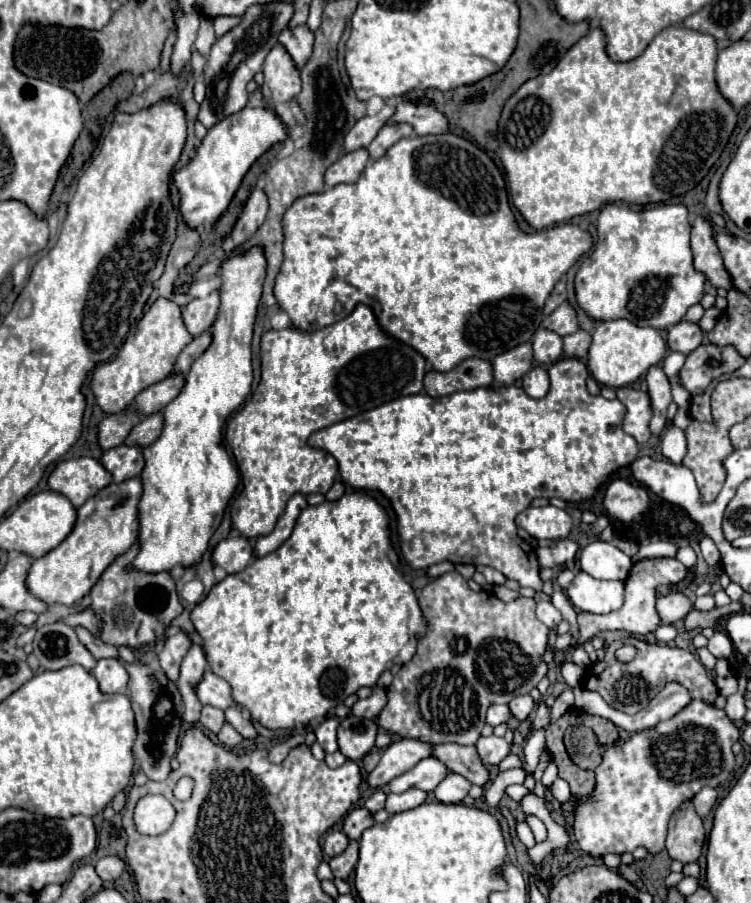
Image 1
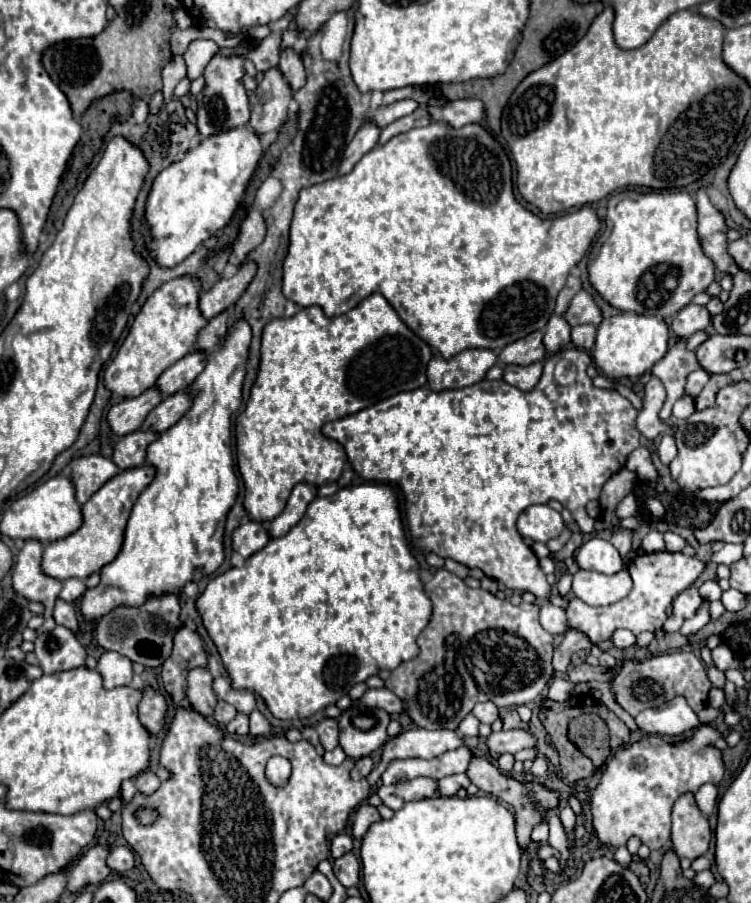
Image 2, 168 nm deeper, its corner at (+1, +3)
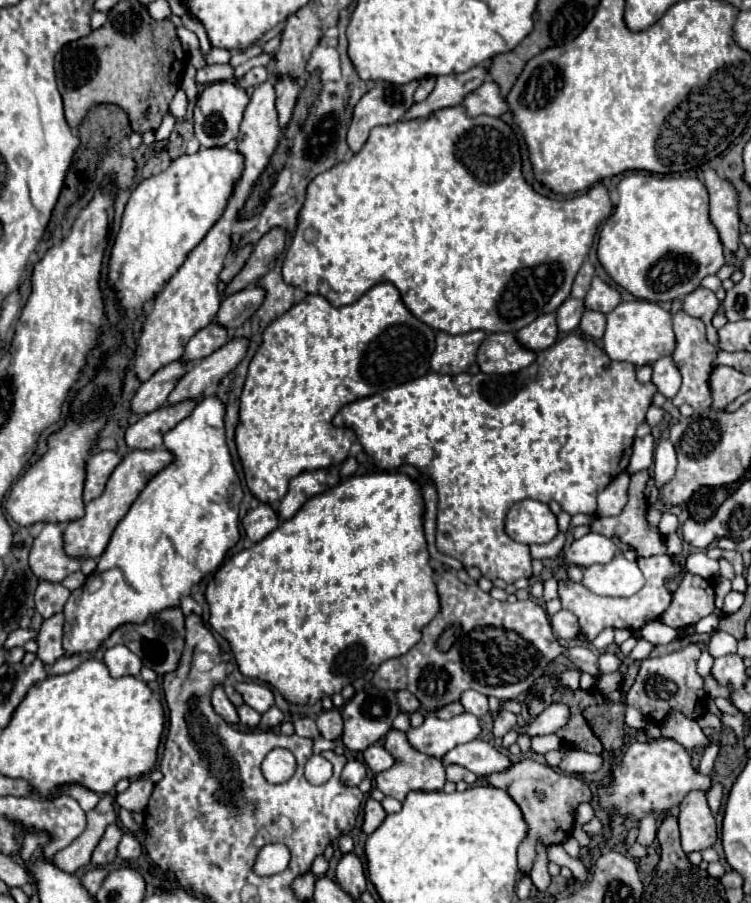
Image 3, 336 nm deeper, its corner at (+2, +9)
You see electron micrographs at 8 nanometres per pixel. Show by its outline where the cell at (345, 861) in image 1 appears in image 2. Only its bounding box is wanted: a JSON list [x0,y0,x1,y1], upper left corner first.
[334,853,360,887]

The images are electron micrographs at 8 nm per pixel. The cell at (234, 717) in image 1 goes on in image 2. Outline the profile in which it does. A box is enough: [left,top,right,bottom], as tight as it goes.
[248,711,272,737]

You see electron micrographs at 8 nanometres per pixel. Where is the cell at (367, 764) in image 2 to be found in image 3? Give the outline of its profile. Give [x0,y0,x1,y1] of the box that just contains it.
[341,761,367,785]

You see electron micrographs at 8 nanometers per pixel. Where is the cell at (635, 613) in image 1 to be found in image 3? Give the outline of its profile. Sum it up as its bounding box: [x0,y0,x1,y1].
[559,555,679,641]

